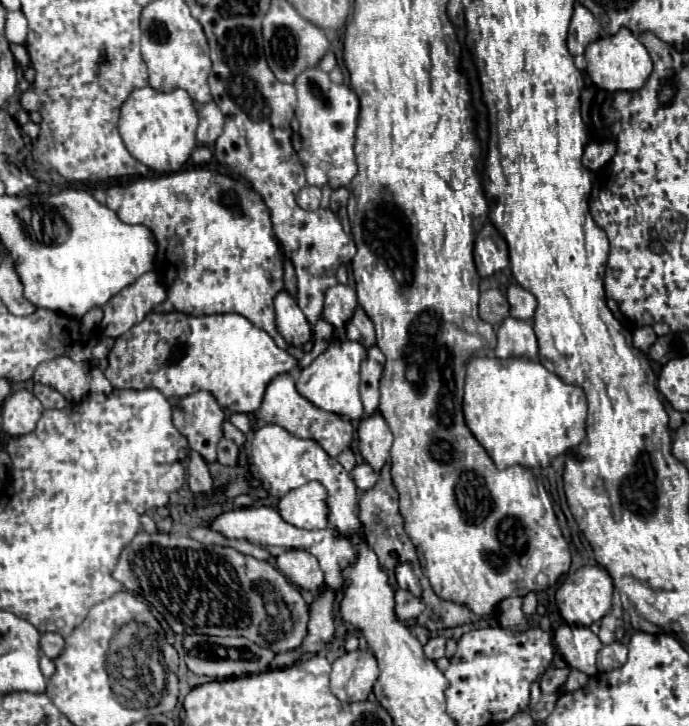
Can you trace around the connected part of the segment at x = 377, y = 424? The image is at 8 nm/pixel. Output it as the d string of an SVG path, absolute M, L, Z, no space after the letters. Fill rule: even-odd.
M382 414L364 416L358 428L358 450L376 472L382 470L386 460L390 458L392 448L392 432L386 426Z

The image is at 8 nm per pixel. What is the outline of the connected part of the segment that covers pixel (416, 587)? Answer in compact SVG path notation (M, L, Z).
M408 562L398 564L394 572L396 572L396 580L398 580L398 586L400 586L400 588L412 592L414 596L420 596L420 592L422 592L422 590L420 590L420 582L418 582L418 578L414 576L414 572L412 572L412 568L410 568Z

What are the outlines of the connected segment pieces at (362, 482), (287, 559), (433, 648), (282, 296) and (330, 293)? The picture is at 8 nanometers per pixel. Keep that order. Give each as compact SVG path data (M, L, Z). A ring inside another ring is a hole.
M358 464L350 474L352 474L352 478L360 490L370 490L370 486L374 486L378 480L376 472L368 464Z
M288 550L288 552L284 552L282 556L278 556L276 566L280 566L280 572L302 590L318 594L326 588L324 572L320 570L318 560L306 550Z
M434 636L428 640L428 644L424 646L424 654L430 660L438 660L444 656L444 646L446 646L446 638L444 636Z
M280 290L274 298L276 310L276 328L284 340L292 346L302 346L312 338L312 326L302 314L296 298L290 298L286 290Z
M336 284L334 288L326 290L324 320L334 324L334 328L342 330L344 324L354 316L356 308L358 308L358 300L356 300L356 294L350 286Z

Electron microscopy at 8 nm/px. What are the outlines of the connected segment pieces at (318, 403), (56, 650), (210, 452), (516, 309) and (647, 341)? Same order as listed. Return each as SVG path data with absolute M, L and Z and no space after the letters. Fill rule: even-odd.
M332 342L324 354L312 360L310 366L300 370L296 390L310 400L316 408L344 416L348 420L360 420L364 416L364 408L360 402L360 364L366 360L366 348L358 342Z
M44 634L42 638L40 638L40 648L42 648L42 652L48 656L48 658L58 658L58 654L62 654L62 650L64 650L64 638L60 636L60 634Z
M198 392L182 398L172 420L182 436L186 436L190 450L202 454L206 462L216 462L216 444L222 438L224 410L210 392Z
M518 284L508 286L508 302L510 302L510 316L518 320L532 320L536 310L536 298Z
M642 326L642 328L638 328L638 330L633 333L633 344L638 350L648 352L648 348L656 342L656 338L658 338L658 336L654 334L654 330L652 330L650 326Z

